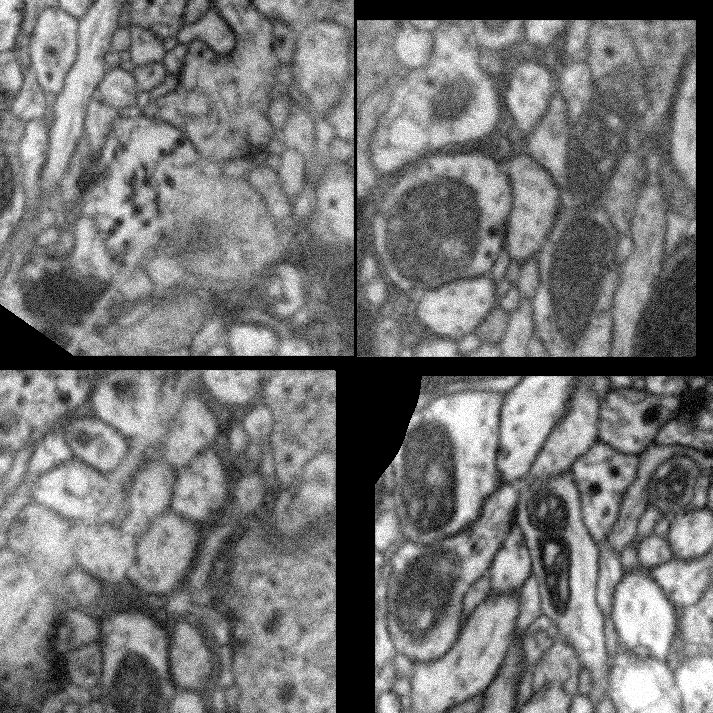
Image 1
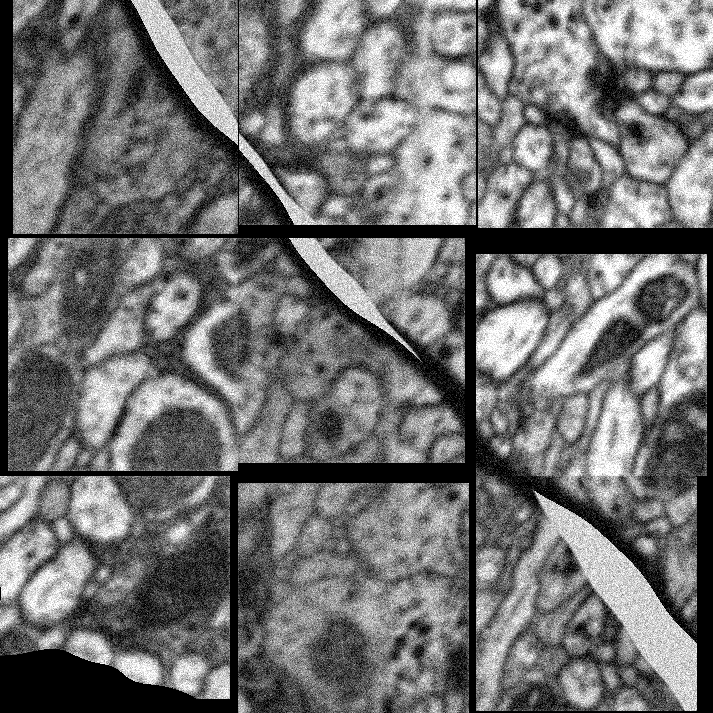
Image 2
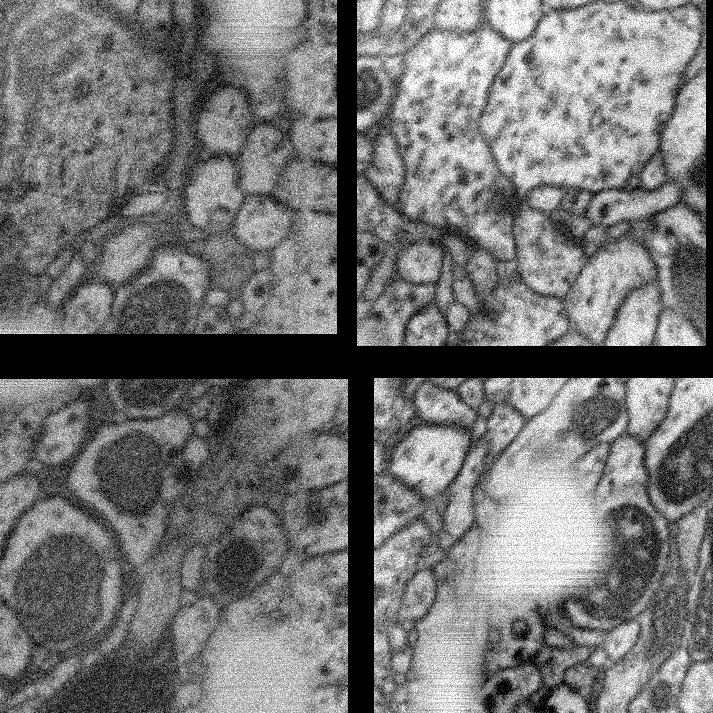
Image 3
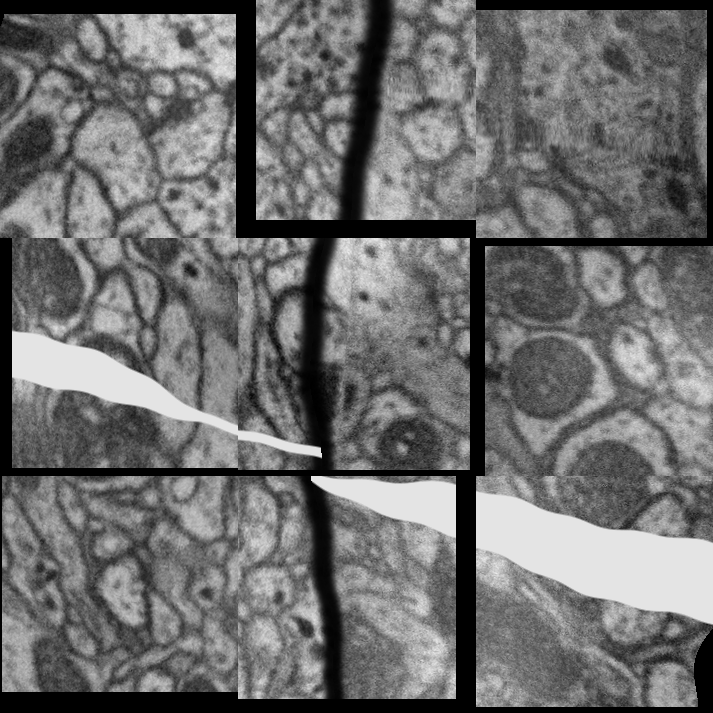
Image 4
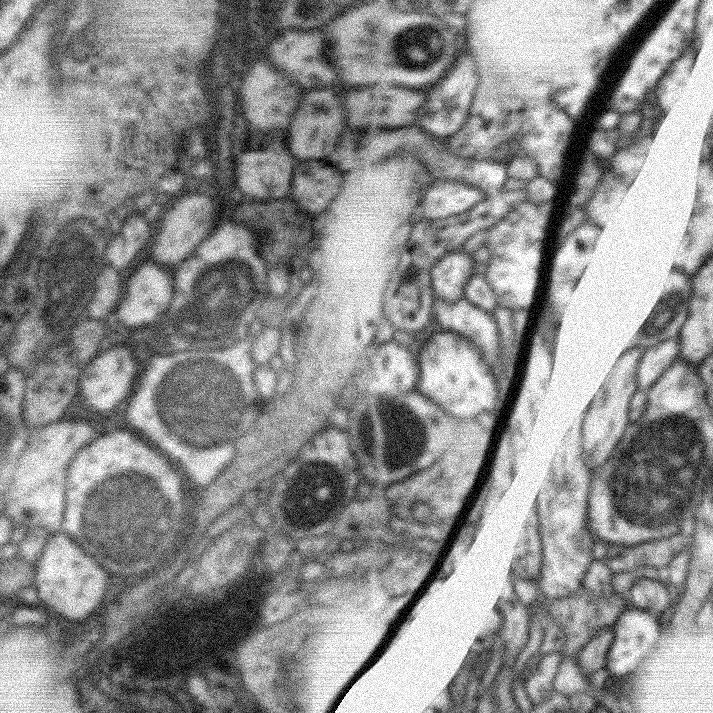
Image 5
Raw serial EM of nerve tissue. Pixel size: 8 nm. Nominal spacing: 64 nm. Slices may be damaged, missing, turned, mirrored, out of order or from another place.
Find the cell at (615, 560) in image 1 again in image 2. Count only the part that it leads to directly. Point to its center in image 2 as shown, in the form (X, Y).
(555, 333)

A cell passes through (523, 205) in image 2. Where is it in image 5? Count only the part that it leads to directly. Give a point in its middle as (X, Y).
(448, 275)

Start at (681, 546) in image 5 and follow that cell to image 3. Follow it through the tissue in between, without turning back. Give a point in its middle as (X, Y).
(553, 662)

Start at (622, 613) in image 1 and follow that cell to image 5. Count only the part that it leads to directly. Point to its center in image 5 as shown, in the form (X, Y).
(453, 373)

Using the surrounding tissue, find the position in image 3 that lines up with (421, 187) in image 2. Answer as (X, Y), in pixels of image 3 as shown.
(300, 289)

